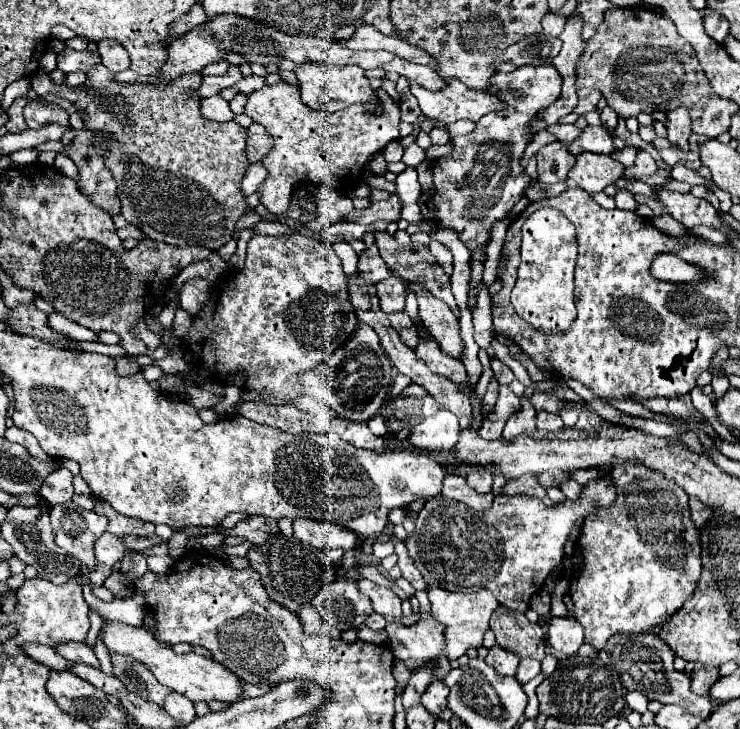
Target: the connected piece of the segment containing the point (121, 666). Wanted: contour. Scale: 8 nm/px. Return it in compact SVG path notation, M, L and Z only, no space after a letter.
M110 654L112 658L112 672L120 682L124 682L128 692L134 692L146 700L156 702L158 706L164 704L166 694L170 688L162 686L146 666L140 666L140 662L132 662L132 658L124 658L122 654Z

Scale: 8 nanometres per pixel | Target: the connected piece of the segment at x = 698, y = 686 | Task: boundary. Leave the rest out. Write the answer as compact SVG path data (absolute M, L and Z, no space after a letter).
M686 664L684 674L690 676L692 680L692 690L700 696L710 692L710 686L720 678L718 668L714 666L704 666L704 664Z

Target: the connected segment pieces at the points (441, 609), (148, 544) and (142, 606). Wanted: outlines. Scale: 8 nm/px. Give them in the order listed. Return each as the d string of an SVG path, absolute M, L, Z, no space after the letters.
M430 588L430 600L432 600L432 616L446 626L446 648L452 660L458 660L460 656L468 654L468 650L472 648L478 650L482 646L484 632L488 630L488 620L498 606L496 596L492 592L480 590L476 594L466 594L466 592L448 592Z
M126 536L126 538L122 538L126 544L130 544L130 548L134 548L134 550L148 550L148 548L152 548L154 544L158 544L158 542L166 542L166 540L162 540L160 536L148 536L148 538L138 538L138 536Z
M83 566L80 568L80 574L84 578L84 584L82 586L83 596L91 609L96 610L101 617L112 621L121 621L136 627L143 626L143 620L148 612L148 608L141 592L136 591L131 597L124 600L117 599L104 603L92 594L92 590L89 587L90 570Z

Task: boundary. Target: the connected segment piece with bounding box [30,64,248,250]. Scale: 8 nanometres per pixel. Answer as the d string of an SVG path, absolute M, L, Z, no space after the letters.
M96 64L88 72L90 90L58 86L42 70L38 70L30 80L32 84L42 84L46 88L42 90L42 94L56 94L80 106L84 110L82 120L94 134L110 132L116 136L116 140L102 138L102 142L106 142L106 162L118 184L122 216L130 224L138 226L148 238L172 246L208 246L210 250L218 250L232 238L236 222L248 208L244 194L240 192L240 182L248 170L244 156L246 128L238 126L236 122L212 122L202 118L200 100L196 96L190 96L190 90L200 88L200 74L188 74L184 78L172 80L168 86L124 86L112 80L112 72L108 68Z

